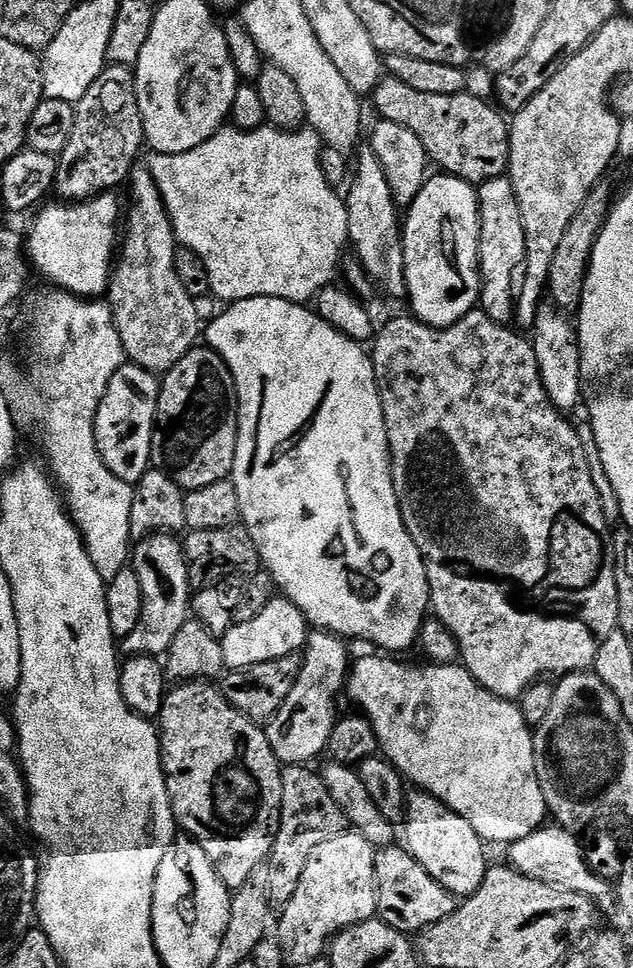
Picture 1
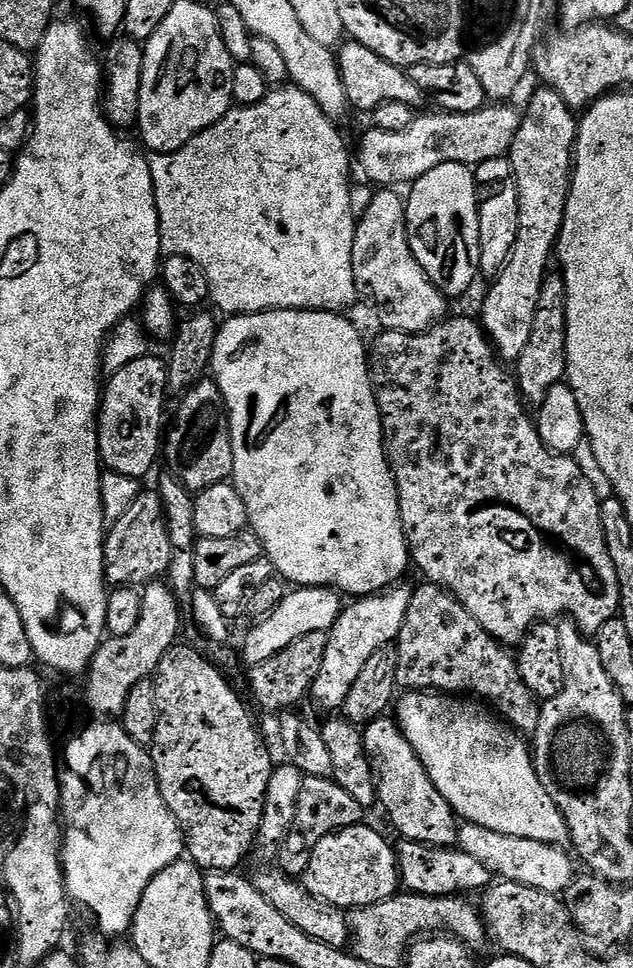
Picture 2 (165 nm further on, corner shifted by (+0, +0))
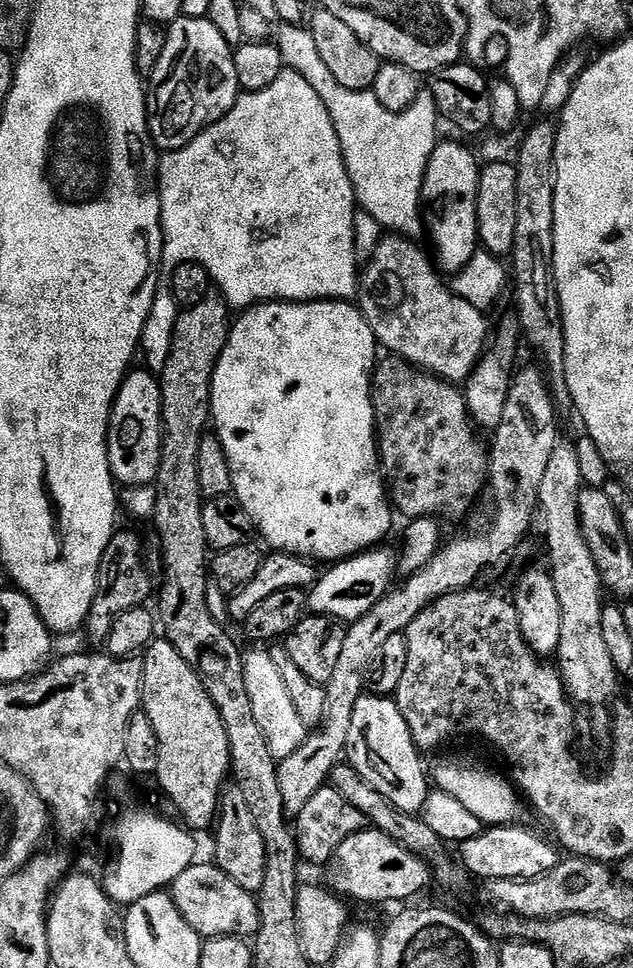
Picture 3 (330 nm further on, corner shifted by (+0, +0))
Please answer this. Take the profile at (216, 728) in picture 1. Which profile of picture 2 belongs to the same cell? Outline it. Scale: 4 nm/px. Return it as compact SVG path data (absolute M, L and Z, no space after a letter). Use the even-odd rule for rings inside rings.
M184 642L177 643L156 667L154 679L158 730L150 751L162 798L180 824L187 855L192 863L212 874L239 869L239 864L254 852L256 835L262 826L266 788L270 786L274 767L268 744L260 737L243 698L198 649L187 648Z

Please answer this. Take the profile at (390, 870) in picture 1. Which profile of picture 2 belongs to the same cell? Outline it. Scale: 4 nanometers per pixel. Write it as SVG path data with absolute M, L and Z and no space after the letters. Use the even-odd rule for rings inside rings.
M401 839L399 843L395 845L396 865L400 868L400 878L407 891L417 892L420 896L456 898L464 894L460 892L479 893L493 883L492 872L486 870L482 862L470 858L470 854L460 851L459 847L433 848L430 844L406 839Z

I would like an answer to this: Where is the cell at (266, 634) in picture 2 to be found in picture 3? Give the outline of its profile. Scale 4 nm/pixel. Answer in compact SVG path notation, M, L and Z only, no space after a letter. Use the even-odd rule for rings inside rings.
M388 546L361 552L347 560L333 563L328 573L321 575L308 592L308 612L317 616L329 616L341 622L362 618L393 587L392 579L398 576L398 556Z

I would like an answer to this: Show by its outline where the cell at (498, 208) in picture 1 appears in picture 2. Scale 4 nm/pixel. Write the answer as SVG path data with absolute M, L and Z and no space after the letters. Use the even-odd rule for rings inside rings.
M499 156L498 158L490 158L490 162L482 162L475 165L476 182L481 189L489 188L492 193L487 197L483 197L480 205L480 271L488 278L495 278L504 271L508 265L508 259L512 257L512 251L516 245L518 238L518 230L520 229L520 199L518 198L518 190L516 182L512 174L511 159Z

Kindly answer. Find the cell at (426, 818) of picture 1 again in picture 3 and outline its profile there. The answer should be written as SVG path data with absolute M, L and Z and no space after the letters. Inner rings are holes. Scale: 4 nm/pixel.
M375 694L360 696L354 706L346 746L347 763L358 770L358 774L362 774L362 778L382 794L382 798L403 812L423 813L430 791L430 772L424 769L425 757L416 747L410 726L406 726L406 718L402 718L402 710L398 710L395 699Z

